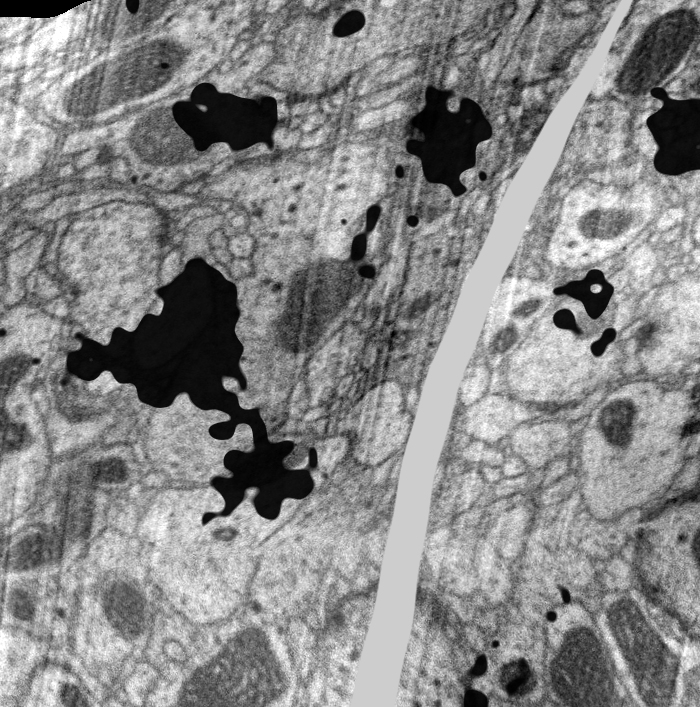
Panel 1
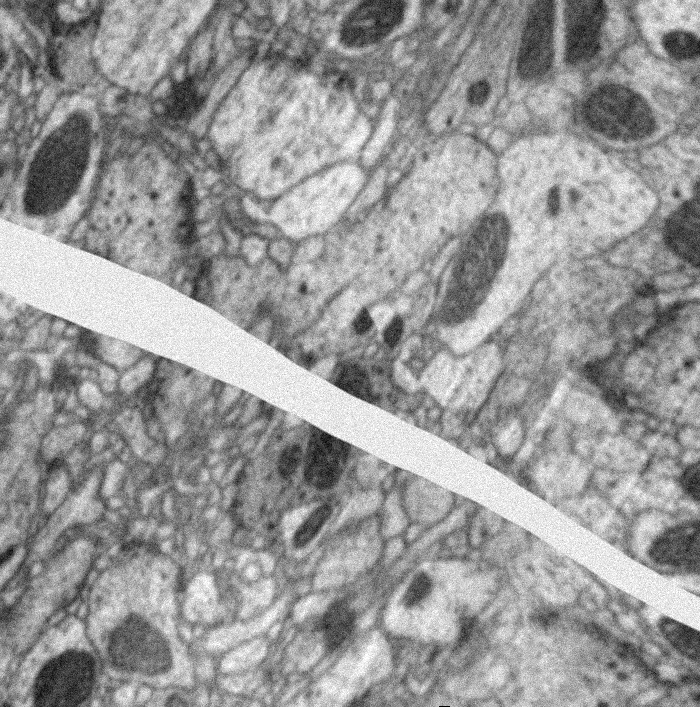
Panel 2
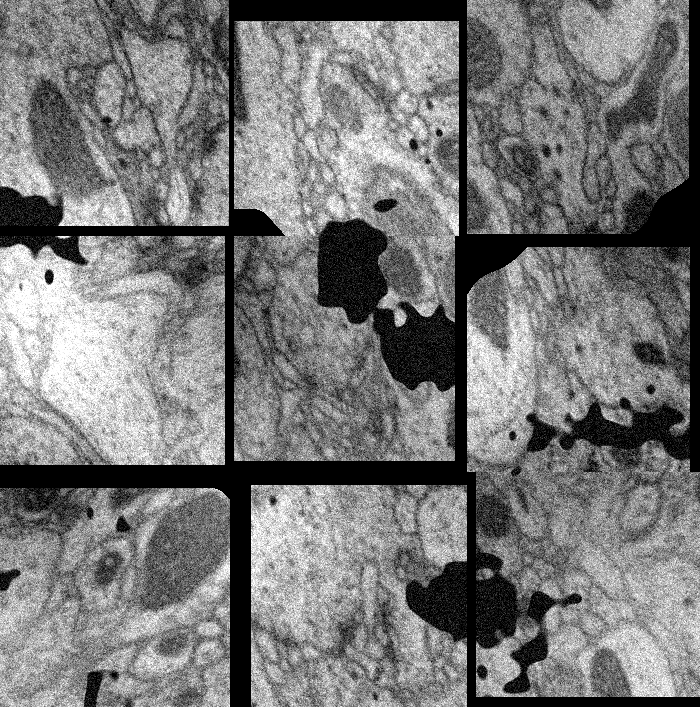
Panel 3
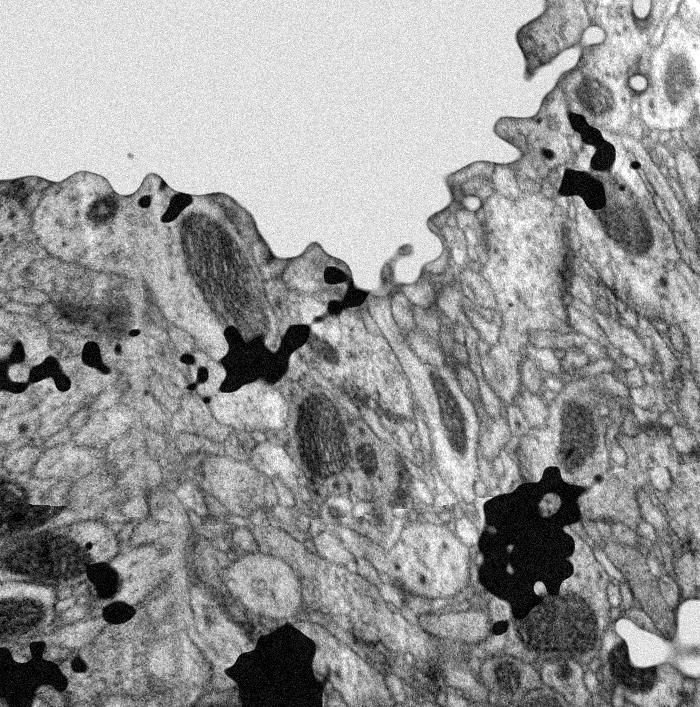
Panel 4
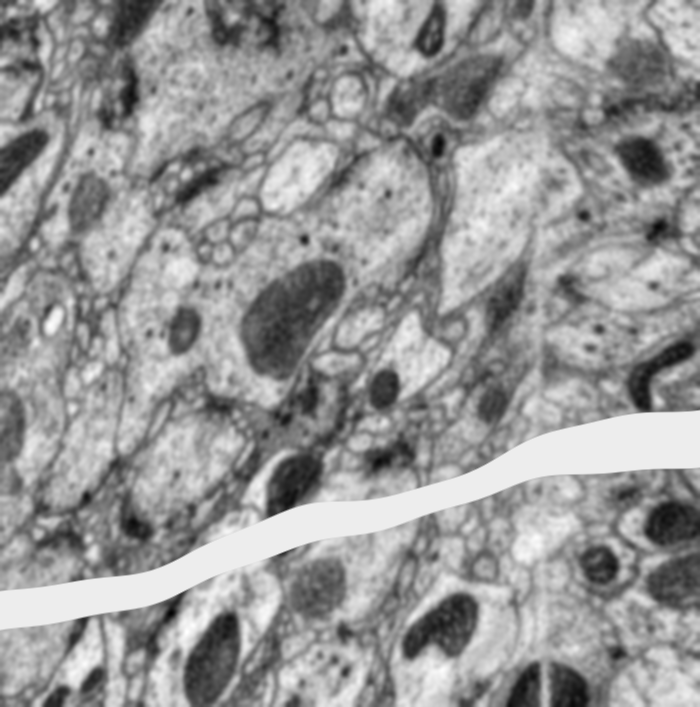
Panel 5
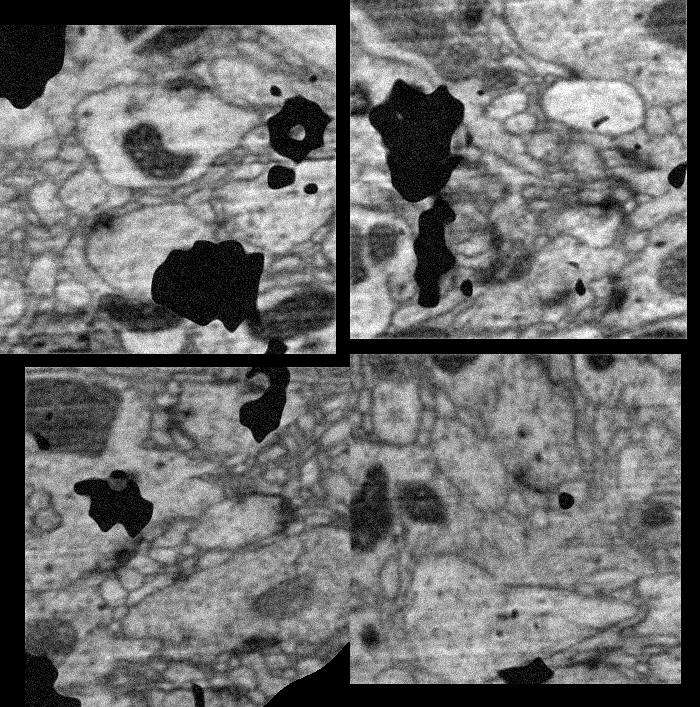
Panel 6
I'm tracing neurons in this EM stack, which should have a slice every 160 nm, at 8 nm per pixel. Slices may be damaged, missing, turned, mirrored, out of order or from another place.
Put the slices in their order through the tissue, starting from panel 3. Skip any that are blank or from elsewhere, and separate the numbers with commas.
3, 5, 6, 1, 2, 4

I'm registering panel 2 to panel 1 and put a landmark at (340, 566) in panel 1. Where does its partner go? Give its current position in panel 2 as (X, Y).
(591, 324)

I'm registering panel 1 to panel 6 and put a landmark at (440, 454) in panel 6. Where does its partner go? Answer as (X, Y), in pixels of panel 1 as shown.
(282, 682)

